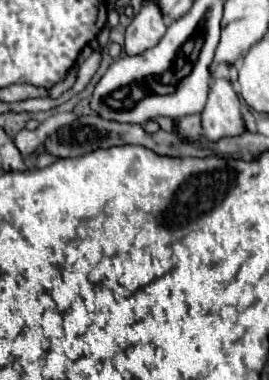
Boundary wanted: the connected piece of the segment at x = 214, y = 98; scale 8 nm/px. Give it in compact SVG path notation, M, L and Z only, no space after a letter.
M214 77L208 93L208 103L200 113L204 137L216 141L244 131L240 101L232 85L224 77Z

